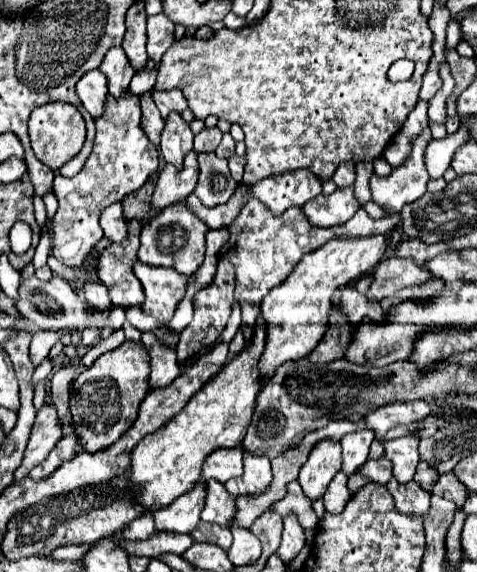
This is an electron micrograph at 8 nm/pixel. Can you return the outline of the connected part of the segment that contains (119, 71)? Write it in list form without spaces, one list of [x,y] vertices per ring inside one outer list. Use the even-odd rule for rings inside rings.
[[[122,48],[108,50],[100,70],[106,74],[108,90],[114,98],[120,98],[128,90],[128,84],[130,84],[132,76],[136,74],[136,70],[130,66],[130,62],[128,62]]]

